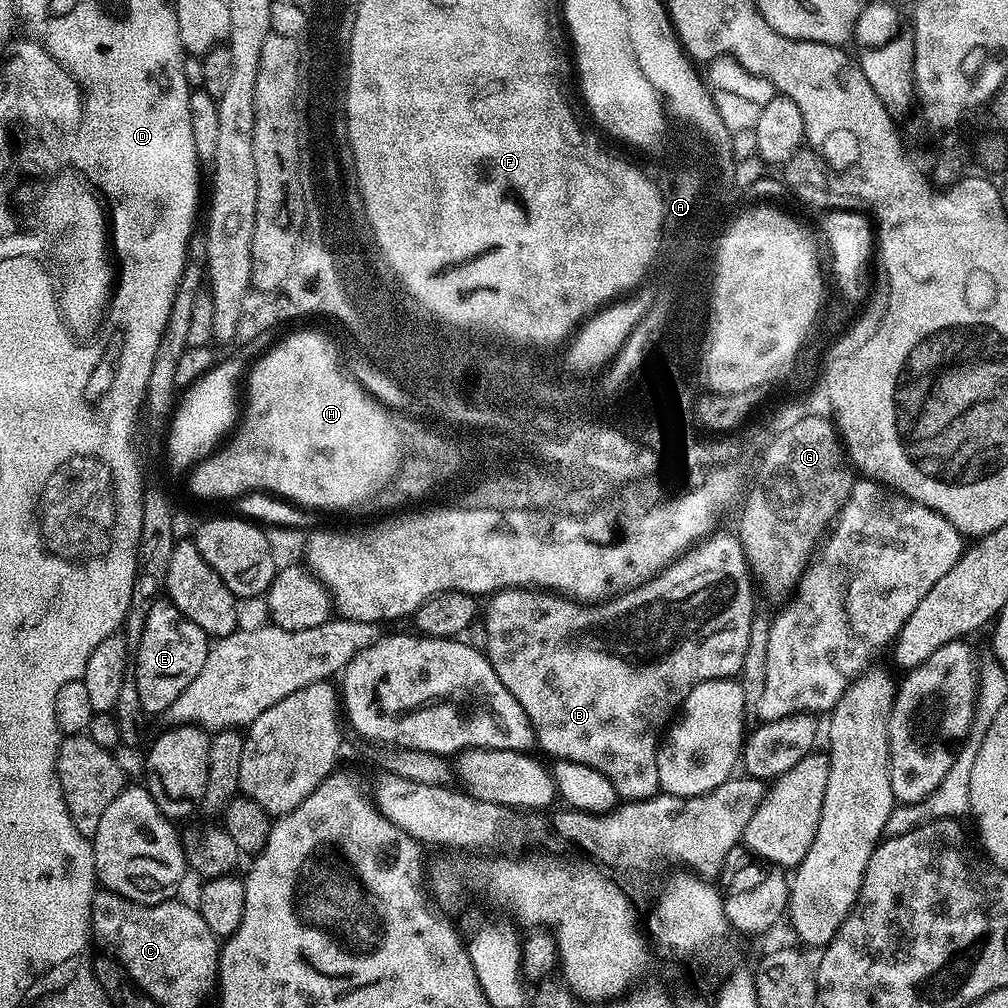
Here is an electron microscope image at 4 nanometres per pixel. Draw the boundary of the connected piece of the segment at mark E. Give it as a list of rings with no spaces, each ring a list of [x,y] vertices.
[[[157,598],[154,606],[150,606],[150,614],[146,614],[142,638],[134,649],[134,679],[138,686],[138,702],[142,702],[144,713],[167,713],[174,698],[178,698],[178,694],[182,694],[182,690],[186,690],[186,686],[190,686],[190,682],[198,678],[198,670],[202,670],[202,665],[206,662],[209,647],[210,637],[202,629],[194,626],[194,622],[190,622],[190,618],[186,618],[186,614],[178,611],[168,599]]]

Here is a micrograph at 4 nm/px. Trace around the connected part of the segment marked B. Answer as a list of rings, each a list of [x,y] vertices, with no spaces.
[[[716,534],[686,552],[675,563],[669,564],[659,576],[653,580],[611,599],[603,606],[579,606],[566,598],[555,598],[550,594],[529,594],[524,590],[505,589],[493,592],[487,597],[482,608],[482,622],[486,626],[488,647],[486,655],[494,674],[518,698],[522,710],[532,724],[536,734],[536,744],[544,747],[556,760],[573,760],[586,766],[594,766],[606,778],[610,778],[610,786],[614,786],[617,797],[621,801],[649,800],[661,791],[658,782],[658,758],[656,750],[660,746],[662,733],[669,727],[670,721],[677,715],[684,699],[698,686],[707,680],[724,680],[737,675],[746,658],[746,641],[750,638],[750,622],[754,611],[752,604],[753,573],[748,566],[748,559],[739,539],[735,535]]]

